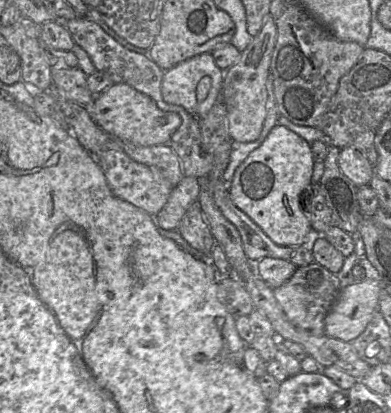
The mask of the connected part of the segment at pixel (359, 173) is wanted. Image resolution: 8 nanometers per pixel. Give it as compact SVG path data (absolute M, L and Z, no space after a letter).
M353 147L340 150L338 164L342 173L357 187L369 185L375 173L375 165Z

